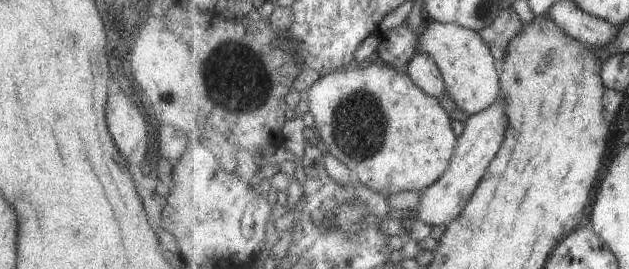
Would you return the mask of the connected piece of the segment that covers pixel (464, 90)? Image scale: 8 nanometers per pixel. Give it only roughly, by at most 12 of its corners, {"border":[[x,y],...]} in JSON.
{"border":[[434,20],[433,57],[469,116],[500,97],[500,62],[479,31]]}

